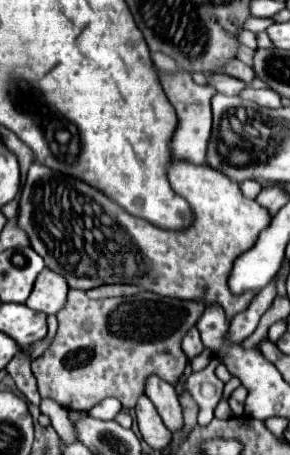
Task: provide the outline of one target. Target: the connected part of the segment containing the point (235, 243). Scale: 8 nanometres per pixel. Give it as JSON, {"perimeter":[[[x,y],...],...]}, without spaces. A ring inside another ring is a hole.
{"perimeter":[[[173,160],[167,166],[169,166],[167,178],[171,188],[189,202],[193,212],[193,220],[187,228],[165,230],[153,226],[143,218],[131,216],[119,204],[115,204],[107,194],[89,186],[87,182],[75,176],[53,172],[51,168],[39,162],[33,162],[27,172],[25,186],[19,198],[17,224],[29,236],[31,248],[45,260],[47,268],[61,274],[67,280],[69,288],[91,290],[103,284],[135,284],[141,286],[143,290],[157,292],[161,296],[181,298],[181,300],[203,296],[205,302],[219,302],[225,308],[227,316],[233,318],[237,312],[249,306],[255,292],[249,292],[249,296],[235,298],[227,288],[229,272],[233,268],[235,258],[255,244],[257,234],[269,224],[271,216],[255,200],[245,198],[239,190],[239,184],[235,184],[235,180],[229,180],[229,176],[217,172],[207,164],[197,166],[187,160]]]}

